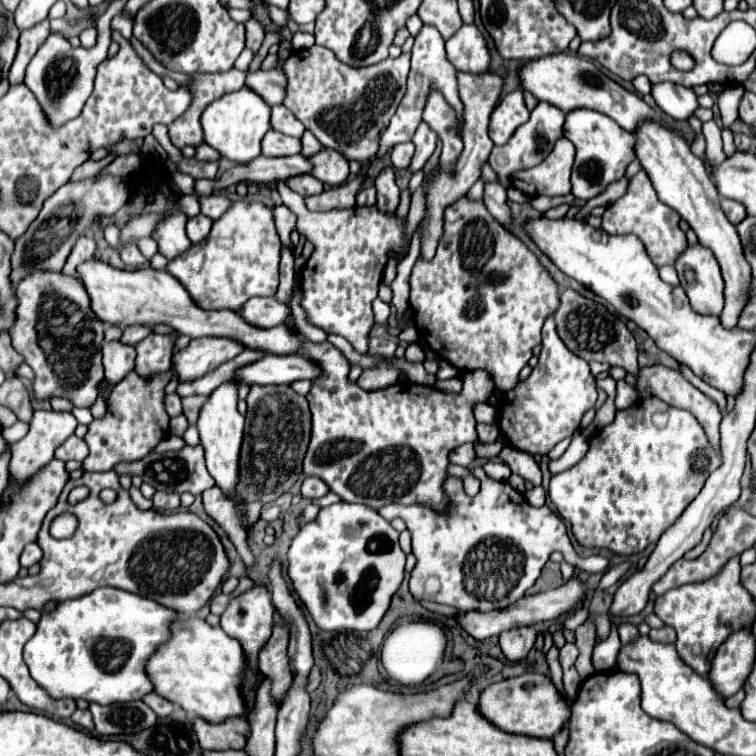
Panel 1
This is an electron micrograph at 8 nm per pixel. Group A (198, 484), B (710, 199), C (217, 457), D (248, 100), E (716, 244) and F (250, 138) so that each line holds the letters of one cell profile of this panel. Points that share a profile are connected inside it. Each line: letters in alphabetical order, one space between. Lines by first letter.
A
B E
C
D F

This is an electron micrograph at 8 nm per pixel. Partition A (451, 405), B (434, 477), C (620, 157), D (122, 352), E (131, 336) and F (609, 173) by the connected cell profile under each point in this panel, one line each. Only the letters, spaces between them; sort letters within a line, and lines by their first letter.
A B
C F
D
E

